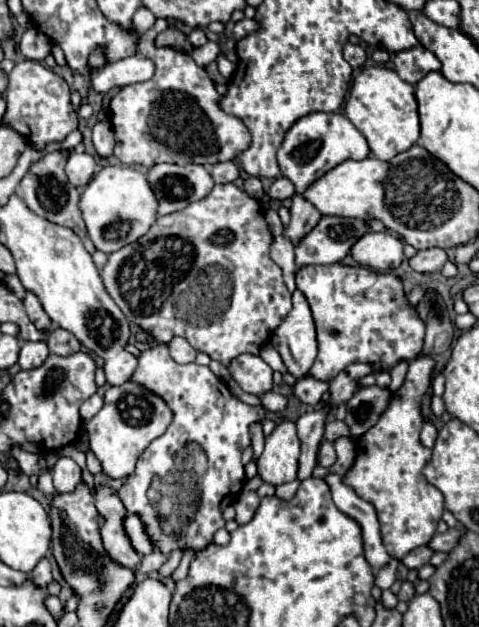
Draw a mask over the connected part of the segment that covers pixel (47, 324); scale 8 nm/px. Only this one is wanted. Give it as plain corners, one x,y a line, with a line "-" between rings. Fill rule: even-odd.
25,292
23,304
25,304
25,310
27,310
31,322
33,322
37,328
45,328
45,330
51,330
51,328
53,328
51,318
45,314
45,310
43,310
39,298
37,298
33,292

